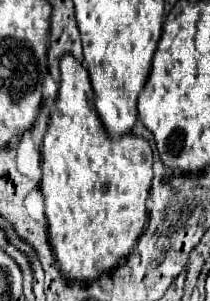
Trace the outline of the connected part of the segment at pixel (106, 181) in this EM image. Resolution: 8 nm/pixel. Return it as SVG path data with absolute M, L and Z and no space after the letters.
M65 54L59 64L61 82L55 100L55 112L49 118L49 126L41 146L41 192L45 196L45 216L49 224L49 240L59 262L61 272L69 280L91 282L103 272L111 270L121 256L131 252L147 222L147 198L153 180L153 154L147 140L123 134L111 138L103 128L93 100L93 90L85 66L71 54Z

